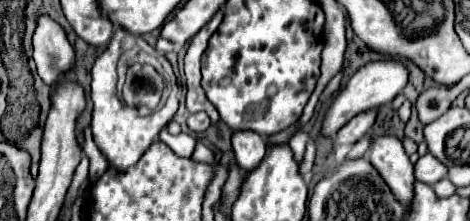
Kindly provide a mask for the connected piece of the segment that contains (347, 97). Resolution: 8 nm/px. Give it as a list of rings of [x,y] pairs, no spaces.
[[[396,59],[376,61],[376,63],[368,63],[368,65],[360,67],[352,75],[352,79],[346,83],[346,87],[340,89],[338,95],[334,97],[334,101],[328,107],[326,117],[322,121],[320,133],[324,137],[334,137],[336,131],[340,127],[344,127],[344,123],[350,121],[354,115],[358,115],[362,111],[368,111],[368,109],[374,109],[374,107],[380,107],[384,103],[390,103],[398,93],[402,93],[402,89],[406,87],[406,83],[408,83],[408,69],[400,61],[396,61]]]

